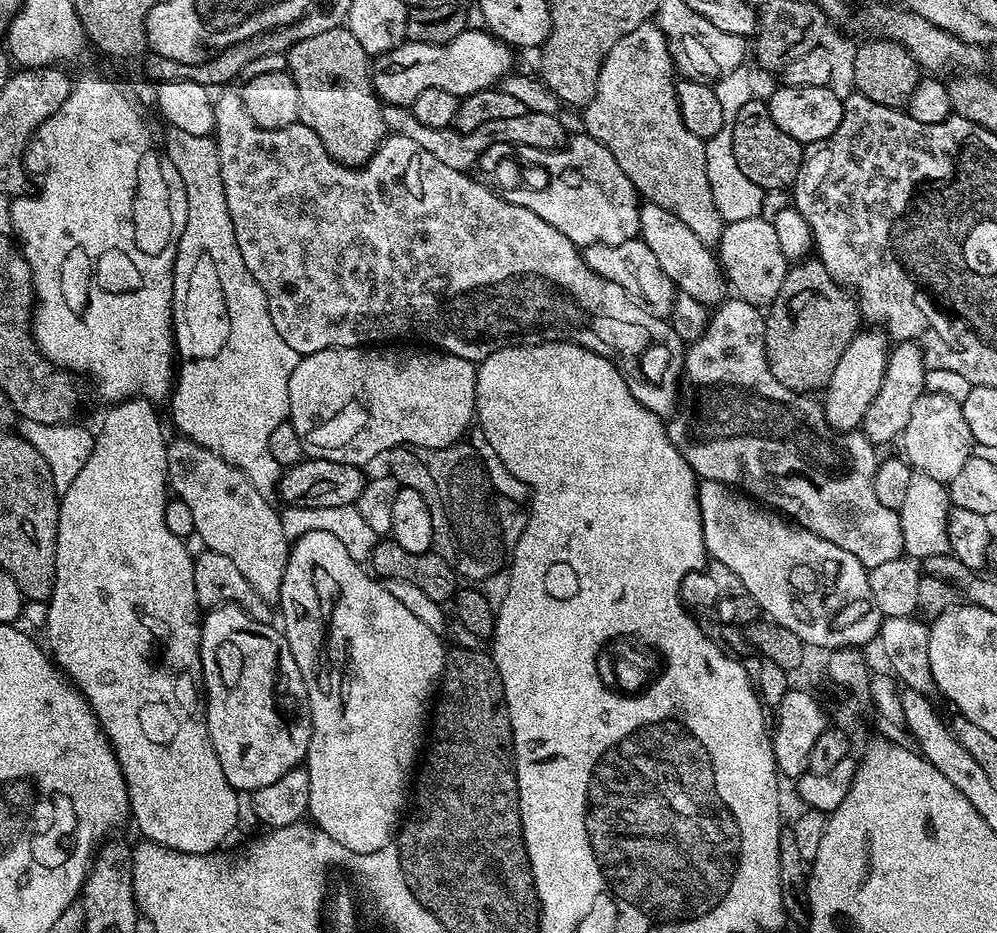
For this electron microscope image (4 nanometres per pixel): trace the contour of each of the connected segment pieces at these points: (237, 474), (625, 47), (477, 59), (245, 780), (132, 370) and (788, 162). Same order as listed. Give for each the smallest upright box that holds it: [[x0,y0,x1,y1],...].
[[168,438,290,601],[582,22,725,246],[372,26,513,106],[200,604,305,794],[12,76,188,402],[730,98,804,194]]

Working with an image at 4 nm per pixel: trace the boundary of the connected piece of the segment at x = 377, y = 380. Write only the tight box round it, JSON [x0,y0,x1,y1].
[288,348,475,466]

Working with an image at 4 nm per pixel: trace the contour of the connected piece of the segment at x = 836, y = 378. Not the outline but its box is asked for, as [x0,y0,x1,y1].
[822,330,890,432]

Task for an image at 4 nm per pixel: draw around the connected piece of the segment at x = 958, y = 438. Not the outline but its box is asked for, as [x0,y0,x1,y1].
[900,391,975,484]

